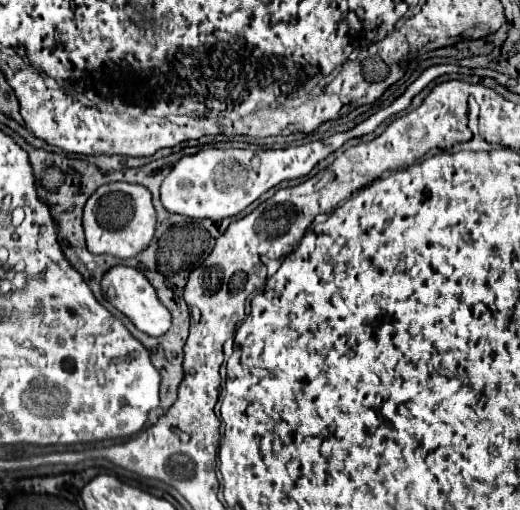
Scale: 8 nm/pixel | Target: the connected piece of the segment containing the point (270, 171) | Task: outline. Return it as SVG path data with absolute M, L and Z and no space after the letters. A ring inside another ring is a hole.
M432 65L426 71L422 71L420 77L412 85L408 85L408 89L398 99L394 99L394 103L390 107L380 109L378 113L374 113L372 117L368 117L366 121L356 125L354 129L350 129L346 133L332 135L332 137L328 137L324 141L312 141L312 143L298 145L298 147L266 149L266 151L252 151L252 149L202 149L196 155L186 155L174 165L174 169L170 171L170 175L166 177L166 181L160 187L162 205L170 213L186 215L186 217L192 217L192 219L214 219L214 221L220 221L224 217L234 217L234 215L242 213L250 203L254 203L262 193L266 193L272 187L276 187L278 183L308 175L324 157L334 153L348 139L372 133L384 119L404 111L410 105L410 101L414 99L414 95L418 95L430 81L434 81L436 77L446 75L446 73L478 75L478 73L484 73L484 69L466 69L466 67L460 67L460 65Z

